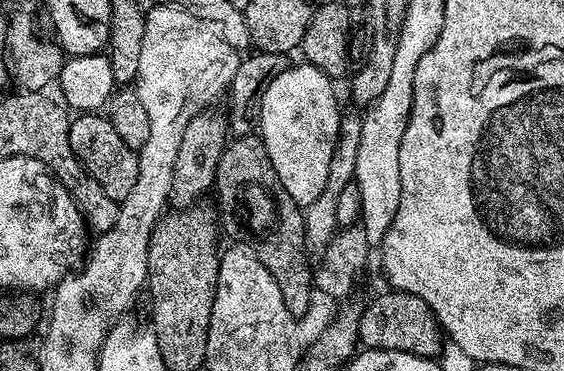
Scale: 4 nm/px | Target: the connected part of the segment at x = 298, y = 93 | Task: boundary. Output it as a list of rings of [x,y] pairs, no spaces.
[[[298,64],[281,71],[265,91],[258,111],[257,133],[263,139],[265,151],[269,151],[281,187],[289,191],[293,203],[305,207],[325,191],[329,162],[339,138],[341,108],[335,94],[336,82],[317,67]]]

